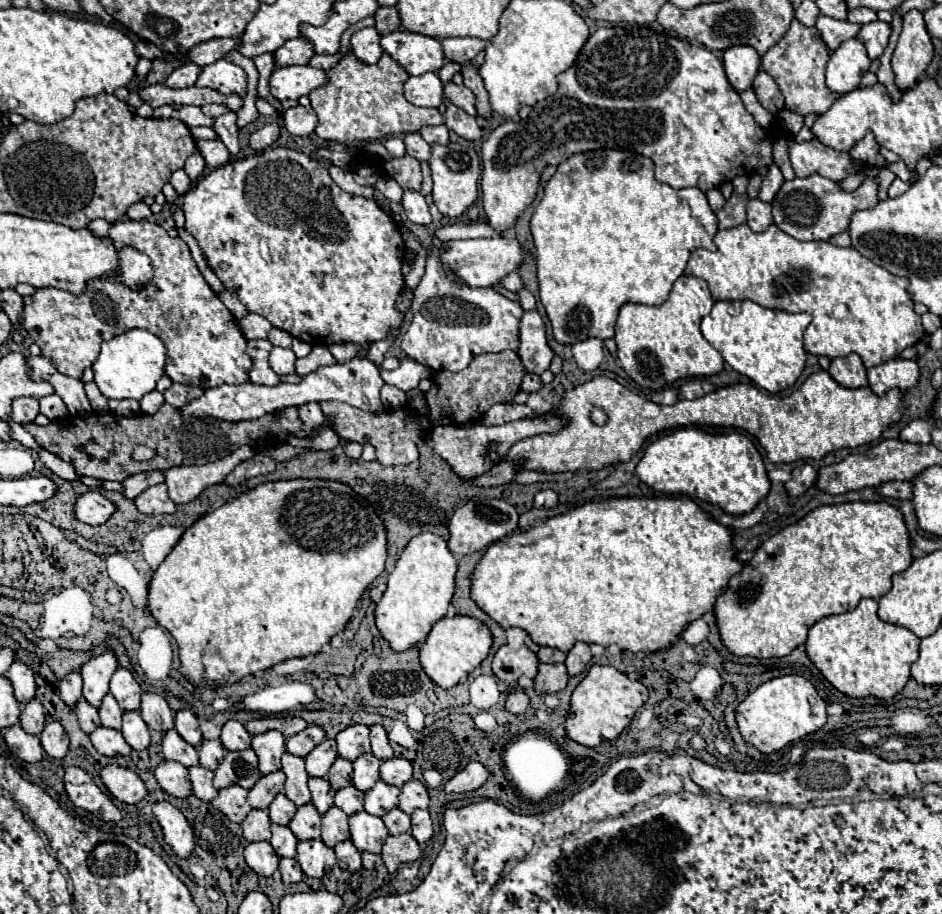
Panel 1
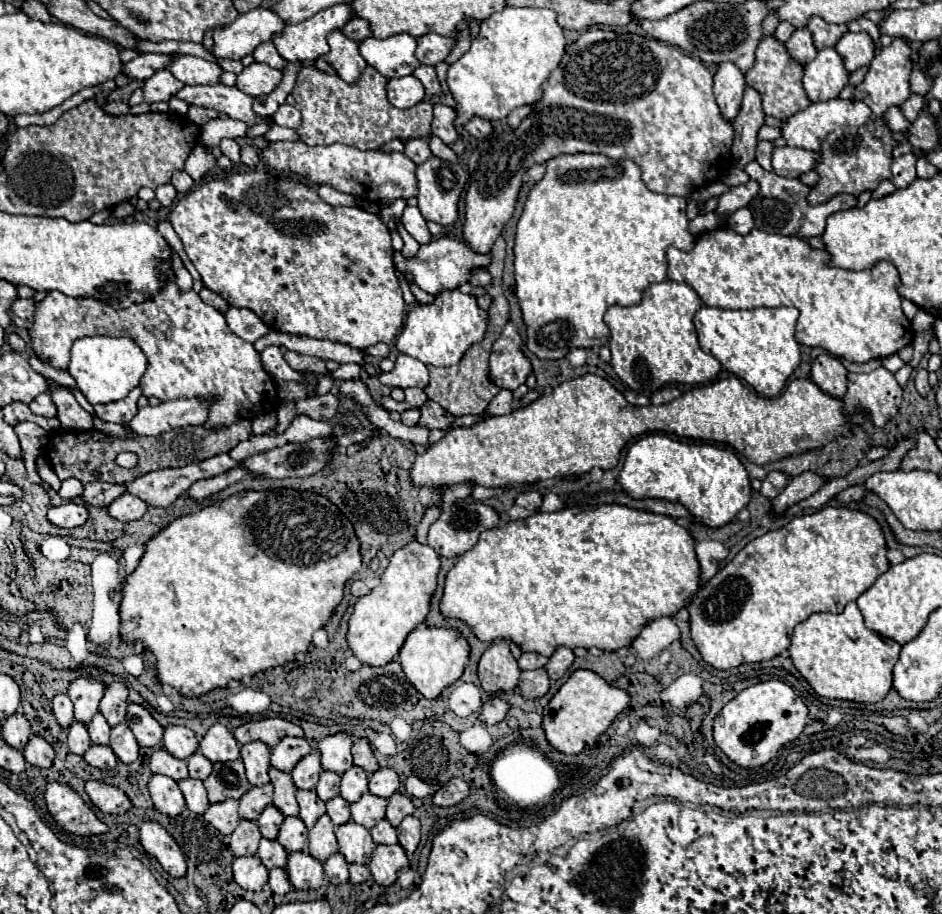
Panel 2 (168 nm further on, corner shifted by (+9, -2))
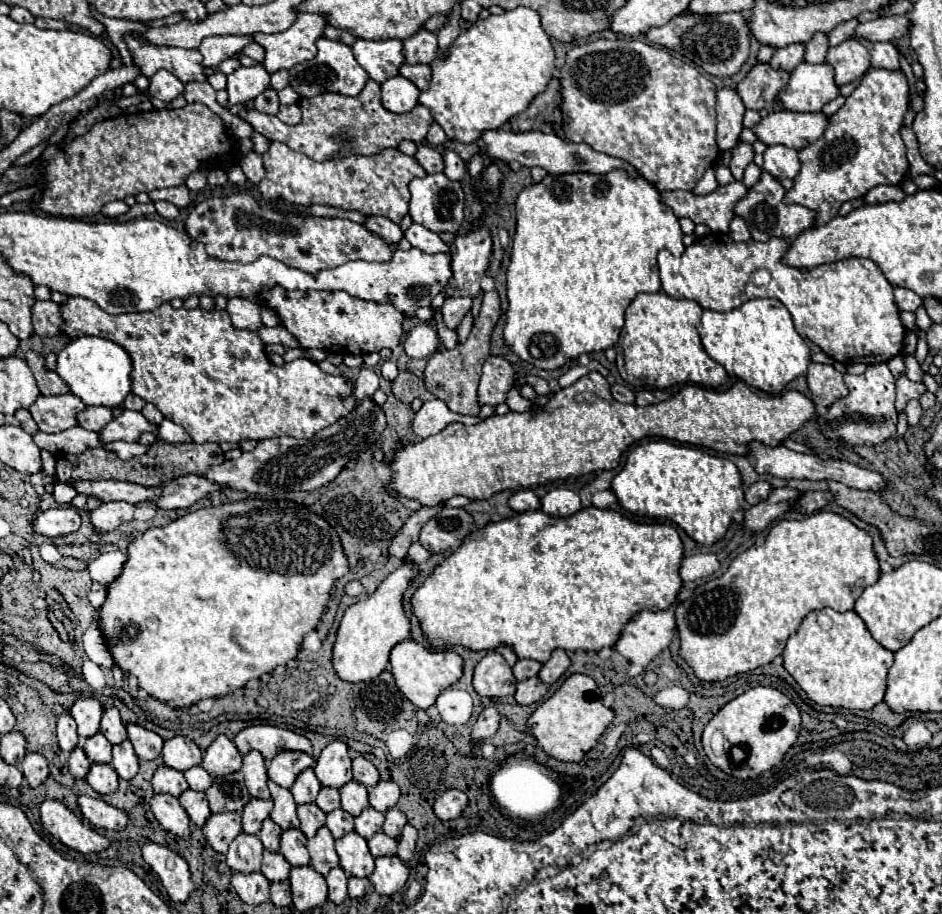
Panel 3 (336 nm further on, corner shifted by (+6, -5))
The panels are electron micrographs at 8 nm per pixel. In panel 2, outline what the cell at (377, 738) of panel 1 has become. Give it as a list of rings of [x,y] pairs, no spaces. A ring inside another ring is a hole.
[[[358,738],[352,746],[352,756],[354,756],[354,766],[358,768],[364,768],[368,774],[376,772],[380,766],[372,754],[372,748],[370,748],[370,742],[366,738]]]

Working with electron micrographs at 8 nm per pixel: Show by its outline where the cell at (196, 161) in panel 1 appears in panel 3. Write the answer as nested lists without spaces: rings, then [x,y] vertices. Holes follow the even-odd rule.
[[[177,185],[177,187],[169,187],[169,189],[161,189],[159,191],[159,199],[175,203],[179,209],[183,209],[183,207],[187,207],[191,203],[191,195],[189,195],[187,185]]]

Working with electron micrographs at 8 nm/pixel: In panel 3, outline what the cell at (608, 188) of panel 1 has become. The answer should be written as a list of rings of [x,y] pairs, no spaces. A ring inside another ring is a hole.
[[[613,169],[605,175],[595,173],[565,173],[565,175],[547,175],[541,183],[535,183],[527,189],[523,189],[517,197],[517,233],[513,237],[513,253],[511,253],[511,265],[507,269],[507,323],[505,323],[505,343],[511,345],[511,349],[527,363],[539,367],[539,369],[559,369],[573,357],[581,353],[593,353],[593,351],[605,351],[607,347],[613,347],[619,341],[619,331],[623,327],[623,315],[629,303],[637,297],[637,293],[657,293],[661,291],[661,277],[657,267],[657,253],[665,247],[673,253],[683,253],[683,233],[679,227],[677,215],[671,211],[669,205],[663,203],[661,193],[641,175],[631,177],[623,169]]]

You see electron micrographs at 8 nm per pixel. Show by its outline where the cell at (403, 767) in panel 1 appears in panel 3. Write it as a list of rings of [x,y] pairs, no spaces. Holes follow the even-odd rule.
[[[379,781],[369,789],[369,805],[381,813],[395,807],[399,801],[399,785],[395,781]]]

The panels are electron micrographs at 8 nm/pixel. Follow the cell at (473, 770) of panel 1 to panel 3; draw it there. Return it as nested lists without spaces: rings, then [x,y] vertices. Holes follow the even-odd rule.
[[[447,789],[433,805],[435,809],[435,815],[441,819],[441,821],[449,821],[449,819],[455,819],[461,815],[461,811],[467,807],[469,799],[463,791],[459,789]]]

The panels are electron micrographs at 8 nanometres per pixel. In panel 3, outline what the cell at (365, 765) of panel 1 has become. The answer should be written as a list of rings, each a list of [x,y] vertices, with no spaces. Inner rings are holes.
[[[349,781],[345,783],[341,789],[341,807],[351,813],[351,815],[359,815],[359,811],[363,811],[363,807],[367,807],[367,787],[359,781]]]

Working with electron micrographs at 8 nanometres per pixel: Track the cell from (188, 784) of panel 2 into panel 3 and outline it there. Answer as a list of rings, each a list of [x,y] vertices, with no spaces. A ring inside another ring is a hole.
[[[187,789],[187,791],[183,791],[183,795],[179,795],[179,801],[181,801],[181,805],[185,807],[189,819],[191,819],[197,827],[203,827],[203,823],[205,823],[207,817],[211,815],[205,793]]]

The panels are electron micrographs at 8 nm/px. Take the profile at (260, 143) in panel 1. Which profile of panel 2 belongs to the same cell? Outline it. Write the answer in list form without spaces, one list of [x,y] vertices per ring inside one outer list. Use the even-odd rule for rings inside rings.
[[[242,146],[242,162],[248,166],[248,168],[256,168],[260,158],[258,158],[258,150],[254,146]]]

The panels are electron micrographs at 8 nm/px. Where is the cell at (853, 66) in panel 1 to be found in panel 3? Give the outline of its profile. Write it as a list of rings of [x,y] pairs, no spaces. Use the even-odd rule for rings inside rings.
[[[801,63],[791,71],[789,85],[781,91],[779,101],[787,111],[813,113],[821,111],[823,105],[837,95],[839,87],[835,83],[835,69],[829,63]]]

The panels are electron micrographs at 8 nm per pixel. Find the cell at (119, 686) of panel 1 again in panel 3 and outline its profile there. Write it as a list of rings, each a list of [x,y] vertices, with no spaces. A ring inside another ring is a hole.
[[[107,707],[105,709],[103,719],[101,719],[101,733],[105,733],[105,737],[113,745],[127,739],[127,729],[125,729],[125,723],[121,721],[121,715],[119,715],[117,707]]]

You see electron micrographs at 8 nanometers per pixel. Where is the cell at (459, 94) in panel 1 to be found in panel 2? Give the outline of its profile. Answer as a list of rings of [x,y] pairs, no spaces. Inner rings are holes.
[[[420,66],[416,68],[416,72],[412,72],[422,84],[424,84],[424,90],[426,90],[426,96],[434,96],[434,94],[440,94],[440,82],[438,82],[438,76],[436,76],[436,70],[434,66]]]

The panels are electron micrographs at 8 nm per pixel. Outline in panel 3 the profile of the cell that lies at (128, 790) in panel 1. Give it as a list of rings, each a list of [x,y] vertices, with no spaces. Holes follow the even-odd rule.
[[[79,795],[79,809],[95,827],[103,827],[103,829],[121,831],[121,829],[125,829],[127,821],[129,821],[129,817],[123,809],[105,803],[101,797]]]

